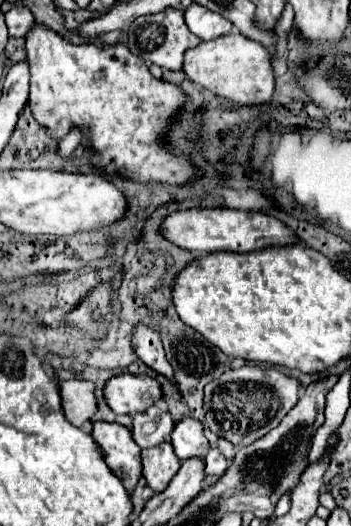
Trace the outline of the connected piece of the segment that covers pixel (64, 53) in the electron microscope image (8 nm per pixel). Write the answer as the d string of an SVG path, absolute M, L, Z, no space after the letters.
M34 22L30 32L26 32L26 62L30 68L30 106L34 118L48 128L48 134L56 140L64 138L68 130L78 124L82 128L80 148L94 148L100 156L98 168L108 168L108 172L120 172L134 182L164 182L164 184L184 184L196 180L200 170L190 166L186 156L176 156L162 146L164 132L168 130L170 118L176 116L180 104L186 100L184 92L158 80L150 74L148 66L134 56L124 44L96 48L92 44L72 46L48 26Z

